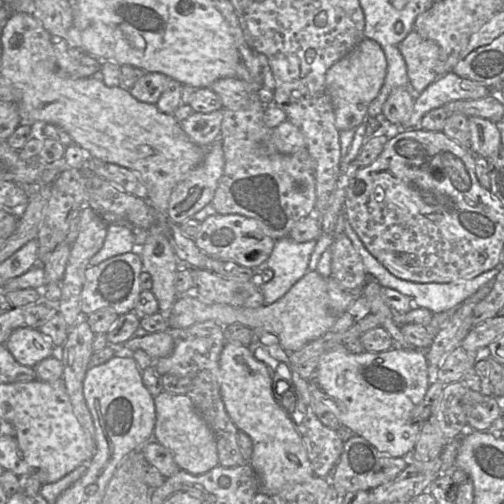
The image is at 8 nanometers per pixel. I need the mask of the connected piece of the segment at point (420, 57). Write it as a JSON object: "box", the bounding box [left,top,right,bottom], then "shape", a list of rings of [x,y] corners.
{"box":[398,29,439,94],"shape":[[[413,29],[398,48],[406,62],[409,87],[412,92],[419,94],[439,77],[435,71],[439,46]]]}

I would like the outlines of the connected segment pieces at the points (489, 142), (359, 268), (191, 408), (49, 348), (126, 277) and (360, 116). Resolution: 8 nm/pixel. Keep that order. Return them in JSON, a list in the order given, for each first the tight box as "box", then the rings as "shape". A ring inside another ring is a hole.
[{"box":[468,116,501,157],"shape":[[[479,116],[468,117],[470,150],[474,155],[490,157],[501,147],[501,135],[497,124]]]},{"box":[330,232,369,295],"shape":[[[341,232],[334,238],[330,249],[332,254],[331,277],[343,289],[361,295],[369,276],[361,256],[345,232]]]},{"box":[153,391,219,475],"shape":[[[162,391],[154,397],[156,423],[153,439],[167,448],[178,467],[193,475],[201,475],[219,463],[213,431],[186,395]]]},{"box":[4,328,57,367],"shape":[[[18,328],[4,345],[18,363],[28,367],[57,354],[57,349],[39,329]]]},{"box":[81,252,143,316],"shape":[[[128,252],[111,257],[96,266],[89,266],[85,271],[85,282],[81,291],[81,311],[83,316],[100,310],[109,309],[123,315],[133,311],[141,290],[140,274],[143,271],[141,257]]]},{"box":[325,38,387,131],"shape":[[[364,38],[350,53],[326,72],[325,84],[330,97],[335,125],[339,131],[357,128],[367,117],[371,102],[378,96],[386,77],[387,60],[381,46]]]}]

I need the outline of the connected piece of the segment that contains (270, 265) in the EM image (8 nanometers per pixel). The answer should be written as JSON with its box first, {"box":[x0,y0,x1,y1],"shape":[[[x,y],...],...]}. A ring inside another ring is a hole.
{"box":[252,236,316,305],"shape":[[[285,236],[275,241],[266,261],[252,268],[259,273],[265,269],[274,273],[269,282],[260,284],[264,305],[271,305],[282,298],[309,271],[309,260],[315,245],[316,240],[298,243]]]}

